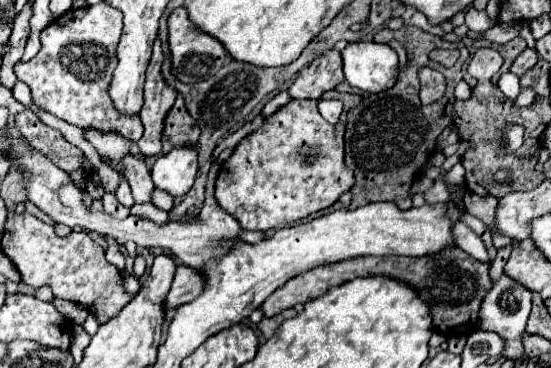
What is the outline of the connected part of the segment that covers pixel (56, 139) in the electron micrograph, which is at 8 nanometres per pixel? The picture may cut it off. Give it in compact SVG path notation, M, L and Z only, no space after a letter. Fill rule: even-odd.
M26 109L16 115L16 129L20 135L28 141L32 149L42 153L46 159L50 159L54 165L58 165L66 173L74 173L78 169L84 169L84 153L68 143L64 135L56 129L50 129L44 125L34 111Z

